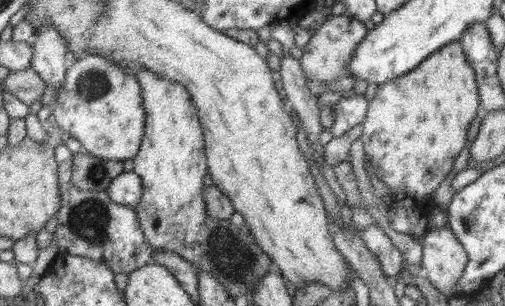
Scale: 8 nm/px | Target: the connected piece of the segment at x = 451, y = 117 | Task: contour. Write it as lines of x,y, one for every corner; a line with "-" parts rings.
450,42
448,46
424,58
424,62
420,62
416,69
379,86
362,121
363,133
360,138
366,158
377,170
375,175
390,188
390,199
385,202
388,214
394,214
400,208
412,209
424,213
427,218
430,210
436,207
432,197
434,192
468,144
468,129
480,106
475,72
468,65
459,42

